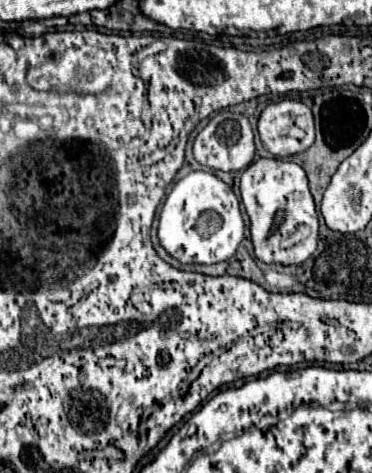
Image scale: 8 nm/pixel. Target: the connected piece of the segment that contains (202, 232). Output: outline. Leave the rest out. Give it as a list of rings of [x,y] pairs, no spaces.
[[[191,171],[179,179],[159,215],[159,241],[181,263],[219,263],[235,255],[243,241],[245,223],[233,189],[209,171]]]

